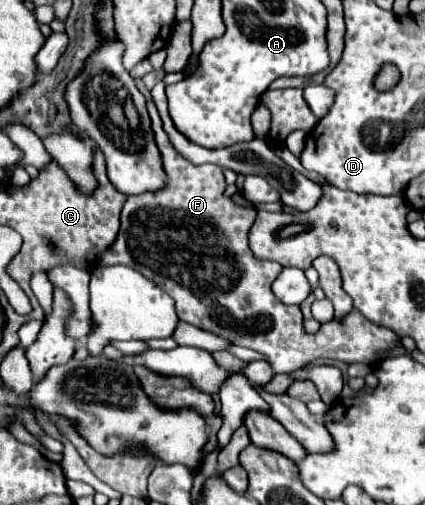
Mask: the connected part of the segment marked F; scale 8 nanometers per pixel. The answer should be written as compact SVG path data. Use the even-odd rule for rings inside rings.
M137 80L137 86L147 96L147 108L169 176L169 188L127 196L117 240L109 250L97 256L93 266L125 264L139 270L175 300L181 322L209 330L231 340L235 346L265 354L277 374L295 372L317 358L375 366L383 354L389 354L401 344L401 338L393 330L373 324L361 316L361 312L355 312L355 308L345 314L345 318L333 318L321 324L315 334L305 332L301 308L281 304L271 292L271 284L283 266L273 260L255 258L249 248L249 228L253 226L257 210L239 206L223 194L223 168L213 164L195 166L179 156L173 144L169 144L149 90L141 80Z

